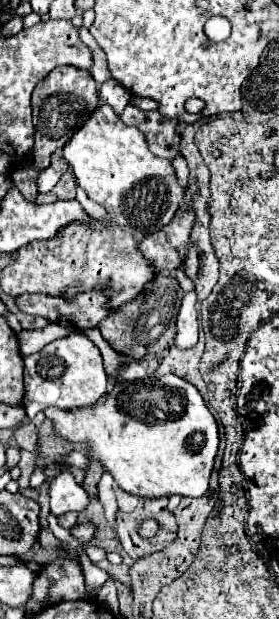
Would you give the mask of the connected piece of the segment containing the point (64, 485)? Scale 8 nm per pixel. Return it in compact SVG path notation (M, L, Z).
M71 472L59 474L49 484L49 496L51 496L51 512L53 516L63 516L67 512L83 512L89 506L87 492L77 484Z

